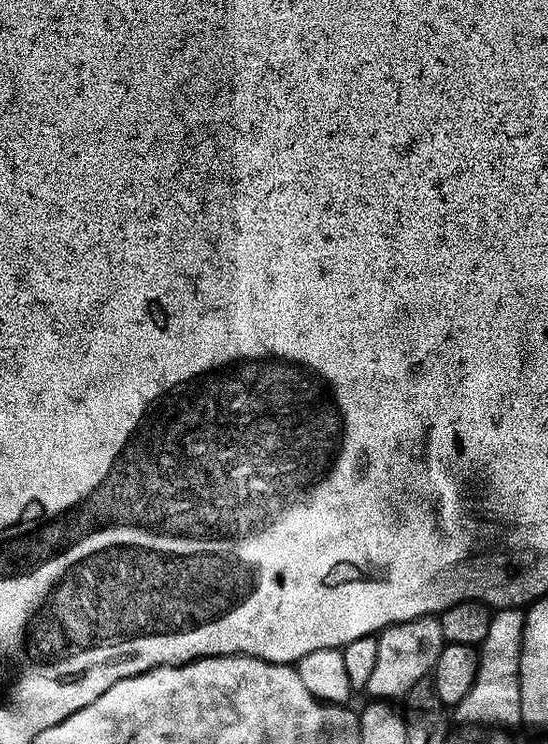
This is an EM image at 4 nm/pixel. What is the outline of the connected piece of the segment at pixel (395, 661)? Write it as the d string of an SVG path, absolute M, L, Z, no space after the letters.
M420 616L416 620L411 620L405 624L394 624L390 628L385 628L383 632L379 633L378 639L380 645L378 646L378 663L374 665L374 675L370 678L368 687L366 689L367 695L372 695L371 699L376 702L404 702L407 701L410 690L414 690L414 686L418 686L424 680L429 679L432 673L435 672L436 667L438 666L438 658L442 658L442 650L449 643L443 629L443 622L440 618L434 616Z

